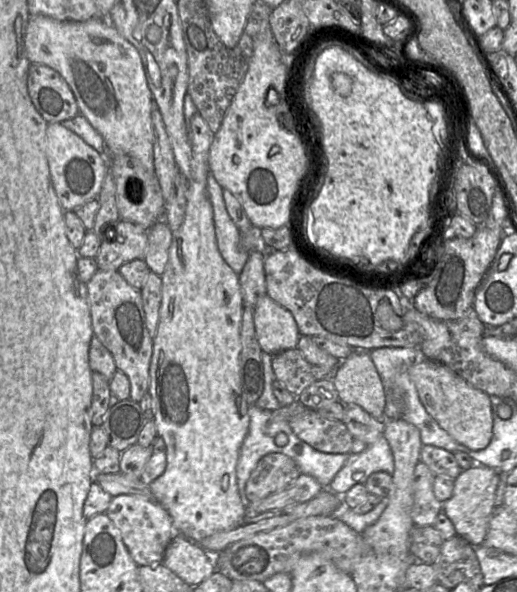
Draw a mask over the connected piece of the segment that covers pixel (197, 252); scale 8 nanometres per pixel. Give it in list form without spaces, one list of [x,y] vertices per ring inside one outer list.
[[[196,112],[190,121],[191,124],[191,173],[188,179],[187,206],[185,217],[181,226],[172,232],[172,243],[169,249],[169,259],[162,279],[162,301],[159,310],[159,323],[157,332],[153,338],[153,353],[151,357],[149,376],[150,383],[148,393],[152,397],[152,407],[154,422],[157,434],[164,440],[166,446],[166,469],[164,473],[149,484],[149,489],[154,495],[155,502],[159,503],[171,516],[174,527],[189,540],[199,543],[204,537],[210,536],[220,531],[226,531],[238,526],[246,517],[246,507],[241,501],[237,477],[236,466],[239,459],[240,448],[248,433],[249,415],[248,404],[243,398],[240,378],[240,330],[243,314],[243,299],[239,283],[239,275],[225,262],[221,256],[215,234],[213,208],[207,192],[207,176],[210,172],[208,165],[209,149],[214,133],[209,128],[207,122],[199,112]]]

